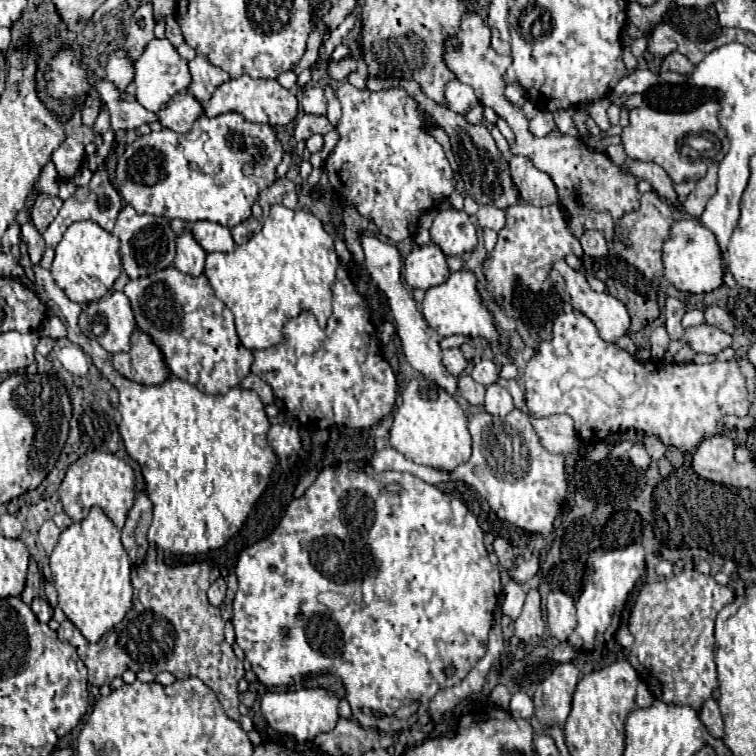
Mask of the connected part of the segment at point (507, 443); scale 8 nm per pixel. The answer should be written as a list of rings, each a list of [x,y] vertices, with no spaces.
[[[512,409],[506,417],[494,417],[486,411],[476,413],[468,421],[468,431],[472,435],[472,457],[468,463],[458,467],[452,473],[416,465],[402,457],[392,447],[384,447],[374,453],[372,467],[376,471],[408,471],[426,483],[440,483],[440,481],[462,481],[476,489],[492,507],[492,511],[528,531],[528,533],[542,533],[550,535],[556,515],[560,513],[560,507],[566,497],[566,471],[564,471],[564,457],[562,455],[550,455],[540,445],[534,427],[530,423],[530,417],[518,409]]]

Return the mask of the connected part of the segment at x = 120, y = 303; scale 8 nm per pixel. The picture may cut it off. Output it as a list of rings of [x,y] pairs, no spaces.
[[[112,291],[108,297],[104,295],[96,303],[96,313],[92,321],[100,323],[102,329],[82,329],[86,337],[96,339],[108,353],[130,349],[130,335],[136,327],[136,321],[130,299],[122,291]]]

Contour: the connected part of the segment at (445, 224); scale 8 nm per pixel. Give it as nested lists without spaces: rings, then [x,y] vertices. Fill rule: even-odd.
[[[444,209],[438,213],[430,227],[432,241],[446,253],[446,255],[462,255],[472,251],[478,243],[476,227],[464,211]]]

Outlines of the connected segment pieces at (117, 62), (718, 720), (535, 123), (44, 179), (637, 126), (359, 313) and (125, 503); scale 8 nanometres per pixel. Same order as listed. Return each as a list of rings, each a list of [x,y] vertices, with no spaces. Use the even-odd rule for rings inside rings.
[[[116,51],[116,53],[112,53],[108,57],[106,73],[108,73],[108,79],[120,89],[120,93],[124,97],[126,85],[134,79],[134,65],[126,59],[126,53],[124,51]]]
[[[708,699],[702,705],[702,709],[700,709],[700,721],[708,727],[708,731],[710,731],[712,737],[722,737],[724,723],[722,723],[722,715],[718,711],[718,701],[716,699]]]
[[[540,111],[540,113],[530,121],[530,131],[532,131],[536,137],[544,137],[544,135],[548,135],[548,133],[554,131],[554,129],[556,129],[556,123],[554,123],[550,111]]]
[[[48,163],[36,185],[38,195],[56,195],[58,193],[58,173],[52,163]]]
[[[706,101],[694,111],[686,113],[662,113],[643,105],[630,111],[630,123],[622,129],[622,145],[628,157],[640,161],[654,161],[658,163],[672,183],[684,181],[700,181],[706,175],[710,163],[718,163],[726,153],[726,131],[718,123],[720,105],[716,101]],[[700,135],[708,135],[712,145],[708,149],[694,147]]]
[[[338,267],[336,287],[334,287],[334,309],[326,329],[320,329],[316,319],[312,319],[312,315],[300,315],[300,319],[292,319],[292,323],[284,327],[284,333],[288,335],[284,343],[274,345],[270,349],[254,351],[252,373],[262,377],[274,389],[276,397],[286,403],[288,411],[296,419],[300,419],[302,425],[314,425],[322,429],[332,425],[368,429],[392,411],[396,403],[398,379],[392,367],[388,365],[388,361],[382,359],[380,355],[376,331],[362,305],[364,305],[364,299],[354,289],[354,283],[350,281],[348,273],[342,267]]]
[[[92,451],[88,455],[82,455],[76,463],[72,463],[62,479],[62,485],[58,489],[60,503],[64,507],[64,513],[72,521],[82,521],[92,507],[100,507],[110,521],[122,529],[126,515],[134,503],[134,469],[118,459],[114,453],[104,451]]]

